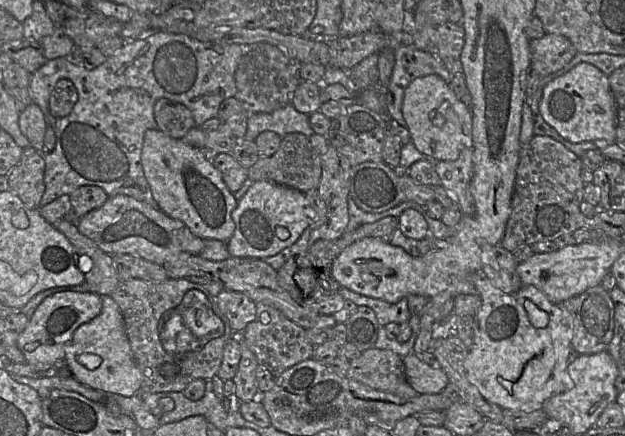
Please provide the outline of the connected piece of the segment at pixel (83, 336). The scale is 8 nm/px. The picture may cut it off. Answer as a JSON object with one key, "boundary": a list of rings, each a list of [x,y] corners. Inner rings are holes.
{"boundary":[[[102,297],[101,313],[88,323],[81,325],[74,333],[71,344],[66,348],[64,361],[59,366],[66,365],[71,376],[82,384],[95,390],[110,394],[119,394],[124,397],[131,397],[138,392],[142,392],[143,374],[135,360],[129,339],[127,337],[124,319],[117,303],[112,297]]]}

